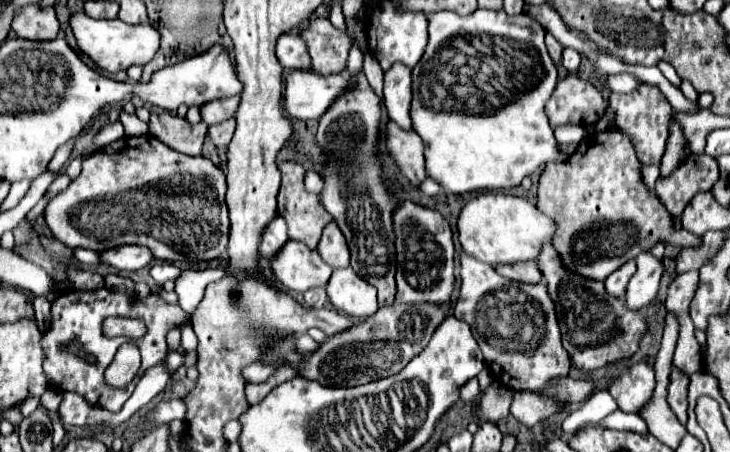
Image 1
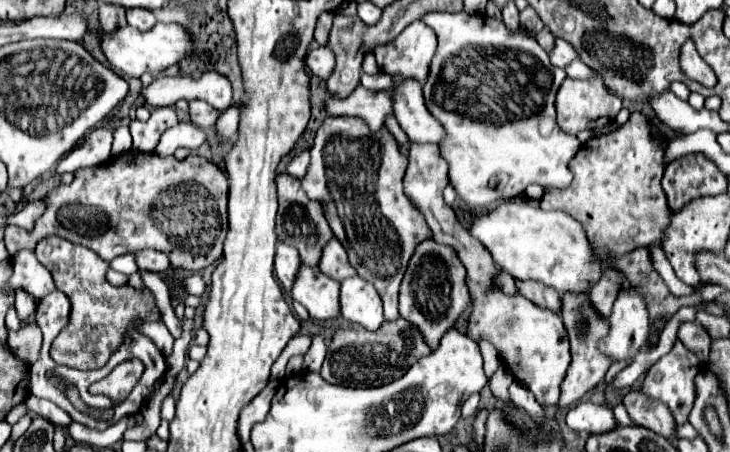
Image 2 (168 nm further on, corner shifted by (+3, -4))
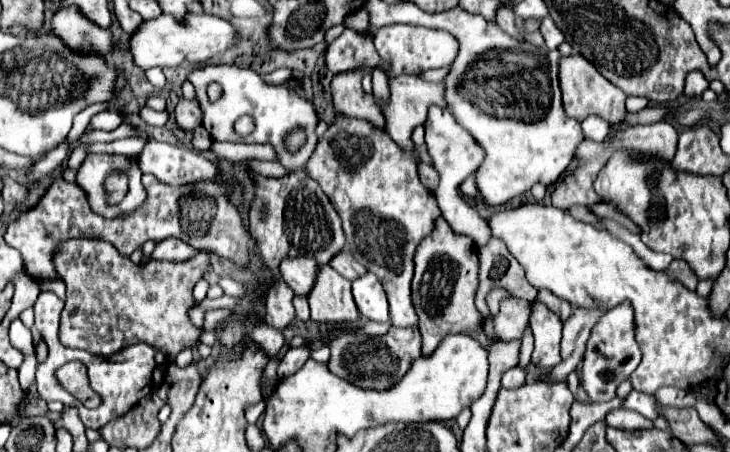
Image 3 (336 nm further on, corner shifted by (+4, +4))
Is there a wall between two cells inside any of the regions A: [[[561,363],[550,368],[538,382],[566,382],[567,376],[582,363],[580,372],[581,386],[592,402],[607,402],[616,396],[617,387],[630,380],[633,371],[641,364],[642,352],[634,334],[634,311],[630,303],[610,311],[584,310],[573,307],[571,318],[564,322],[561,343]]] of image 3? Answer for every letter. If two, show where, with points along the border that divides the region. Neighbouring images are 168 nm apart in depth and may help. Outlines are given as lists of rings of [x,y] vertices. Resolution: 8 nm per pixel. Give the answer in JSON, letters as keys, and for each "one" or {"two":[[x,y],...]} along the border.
{"A":{"two":[[602,312],[590,329],[584,346],[584,353],[581,356],[581,362]]}}

